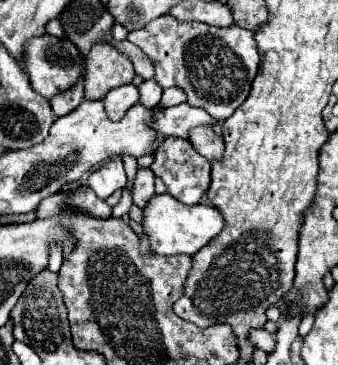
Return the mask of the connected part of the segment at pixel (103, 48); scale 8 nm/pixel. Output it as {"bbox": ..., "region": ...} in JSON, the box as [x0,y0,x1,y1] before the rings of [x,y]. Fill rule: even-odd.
{"bbox":[86,44,134,100],"region":[[[94,44],[86,58],[86,100],[104,100],[104,96],[122,84],[130,84],[134,78],[132,62],[110,44]]]}

